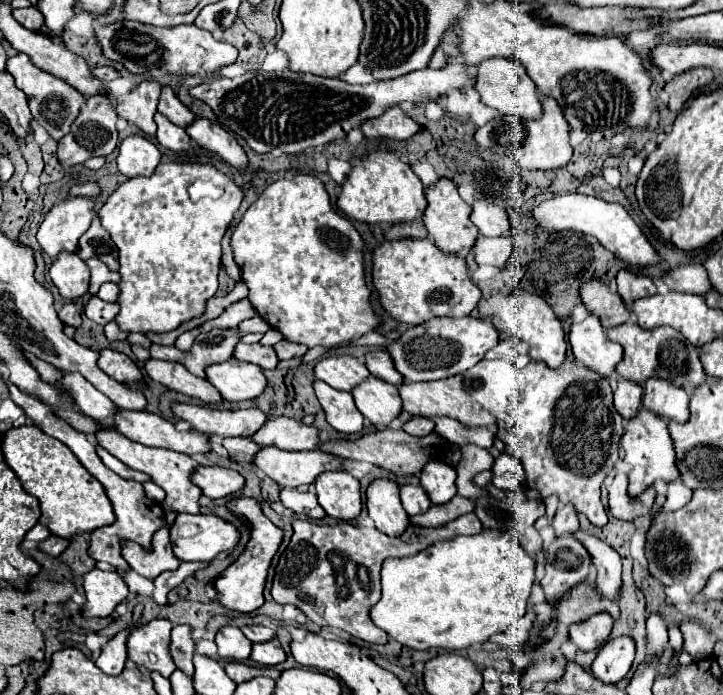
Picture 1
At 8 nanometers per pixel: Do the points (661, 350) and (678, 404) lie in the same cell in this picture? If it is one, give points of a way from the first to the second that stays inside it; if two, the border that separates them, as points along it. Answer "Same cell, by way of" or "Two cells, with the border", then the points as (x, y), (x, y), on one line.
Two cells, with the border (643, 385), (650, 378), (661, 377), (661, 379), (671, 382), (674, 386), (683, 388), (690, 395)

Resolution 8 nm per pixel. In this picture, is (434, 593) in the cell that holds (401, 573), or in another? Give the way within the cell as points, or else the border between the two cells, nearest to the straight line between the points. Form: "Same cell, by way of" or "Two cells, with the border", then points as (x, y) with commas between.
Same cell, by way of (404, 576), (427, 583)

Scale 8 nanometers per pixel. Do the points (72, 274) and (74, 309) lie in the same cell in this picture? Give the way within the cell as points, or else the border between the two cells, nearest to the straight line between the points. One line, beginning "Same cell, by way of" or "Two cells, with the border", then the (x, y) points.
Two cells, with the border (68, 303), (76, 302), (77, 299), (83, 298), (87, 293), (89, 293)

